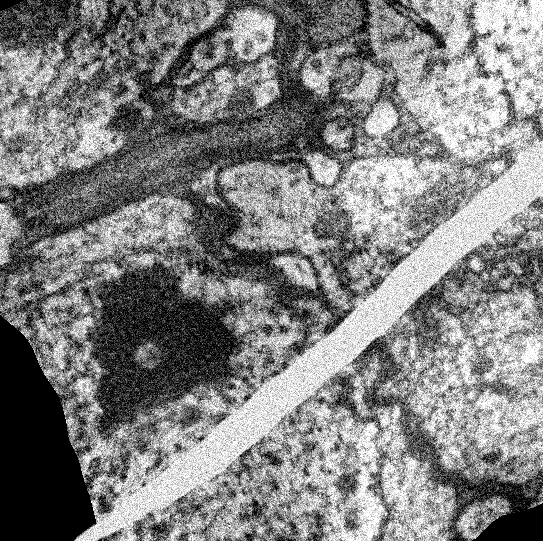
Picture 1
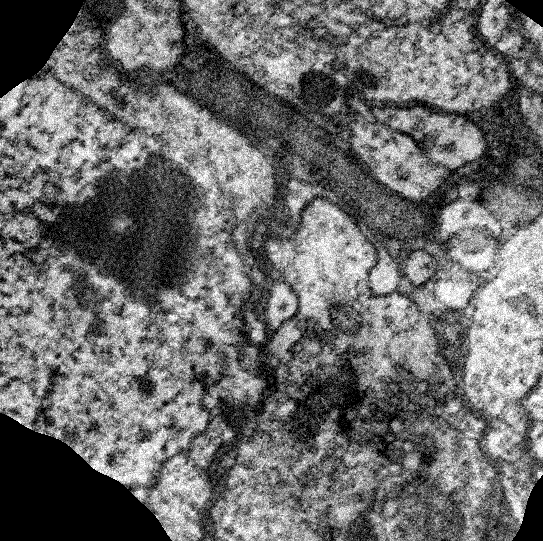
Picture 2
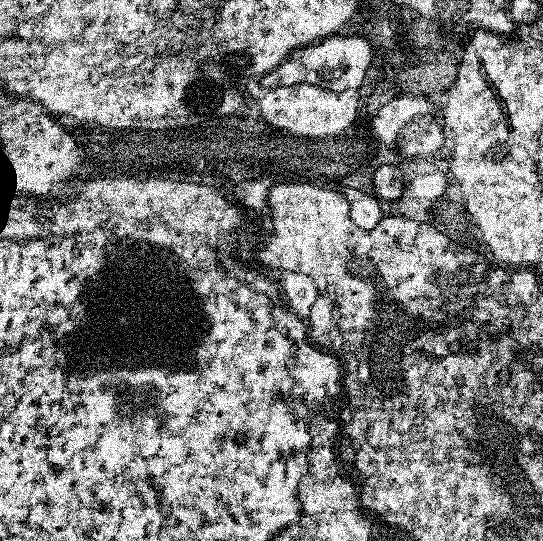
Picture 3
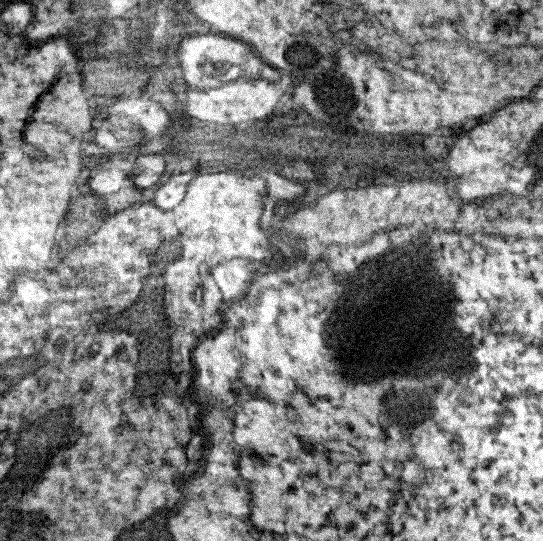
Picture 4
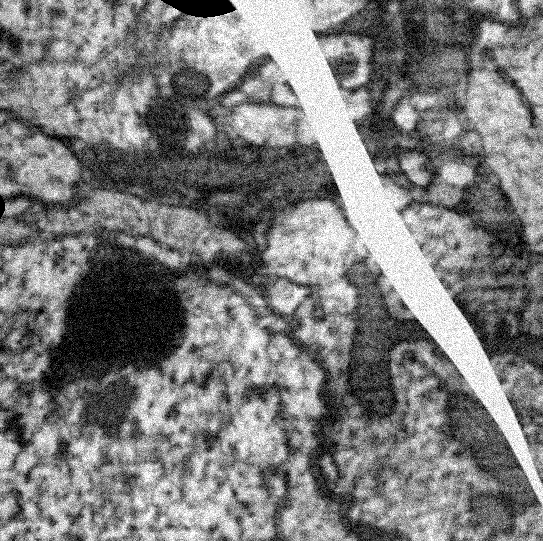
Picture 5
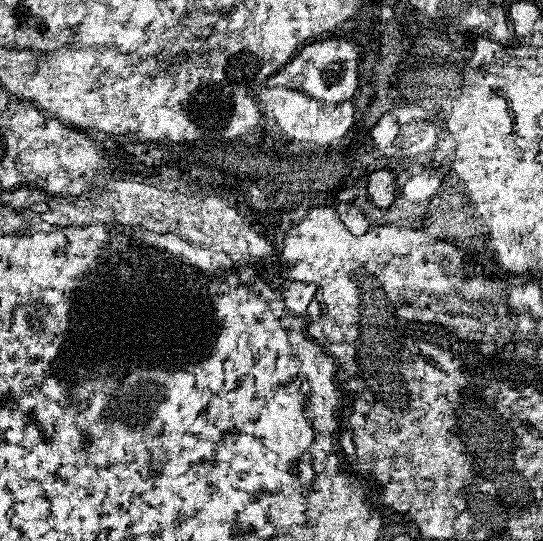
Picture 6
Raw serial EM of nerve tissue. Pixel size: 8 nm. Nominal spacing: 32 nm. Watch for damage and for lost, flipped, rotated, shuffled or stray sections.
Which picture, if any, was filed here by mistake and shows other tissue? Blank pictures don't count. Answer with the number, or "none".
none

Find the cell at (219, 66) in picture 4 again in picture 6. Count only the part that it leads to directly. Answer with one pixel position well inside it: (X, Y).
(330, 70)

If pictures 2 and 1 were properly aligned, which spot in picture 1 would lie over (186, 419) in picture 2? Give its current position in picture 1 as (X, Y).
(360, 438)

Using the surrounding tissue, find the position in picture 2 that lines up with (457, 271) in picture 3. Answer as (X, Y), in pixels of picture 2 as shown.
(422, 379)

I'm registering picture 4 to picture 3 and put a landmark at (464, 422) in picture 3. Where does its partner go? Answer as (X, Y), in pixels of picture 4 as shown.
(76, 425)

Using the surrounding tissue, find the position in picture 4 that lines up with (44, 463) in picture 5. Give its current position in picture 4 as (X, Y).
(474, 452)

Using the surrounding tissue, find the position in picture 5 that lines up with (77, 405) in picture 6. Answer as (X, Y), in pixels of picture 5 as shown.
(59, 409)

